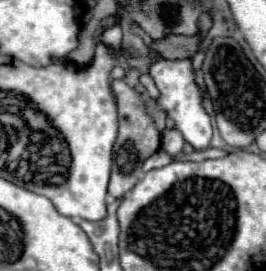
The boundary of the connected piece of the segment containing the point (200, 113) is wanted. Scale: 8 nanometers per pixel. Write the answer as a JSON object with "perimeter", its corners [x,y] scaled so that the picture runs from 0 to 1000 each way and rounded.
{"perimeter":[[[594,214],[564,236],[556,273],[571,280],[571,295],[586,303],[602,354],[586,362],[586,384],[602,406],[624,413],[632,435],[654,443],[662,472],[684,487],[692,517],[707,531],[729,539],[729,554],[767,554],[782,546],[789,517],[797,517],[797,443],[782,428],[782,413],[767,406],[759,376],[767,376],[767,339],[752,332],[752,317],[737,310],[737,280],[729,280],[729,244],[714,214],[692,221],[624,221],[624,214]]]}

